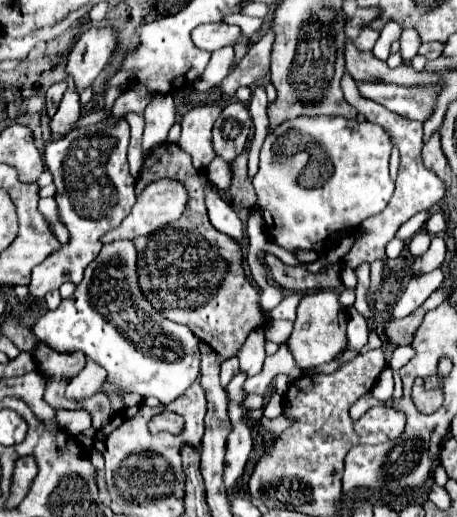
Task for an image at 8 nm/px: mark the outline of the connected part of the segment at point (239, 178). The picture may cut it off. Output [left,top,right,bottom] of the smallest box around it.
[224,152,256,209]

